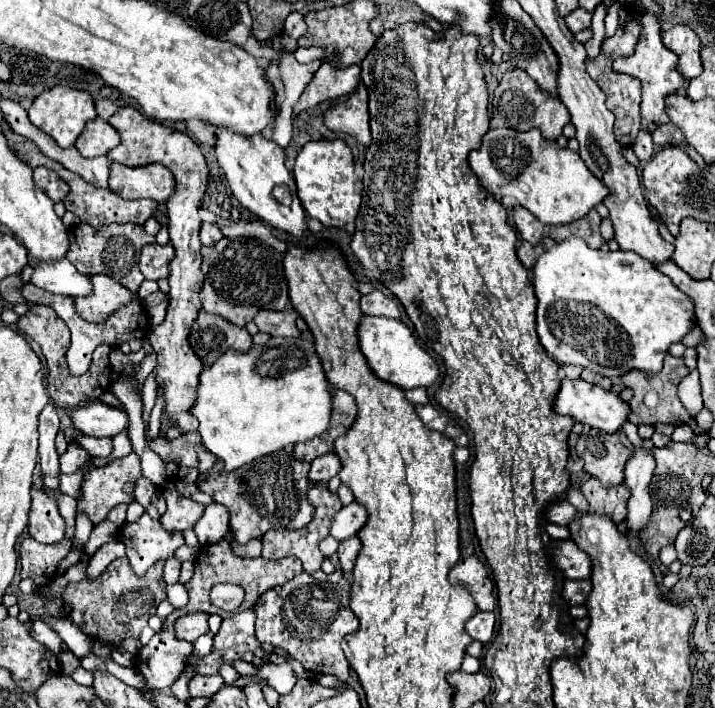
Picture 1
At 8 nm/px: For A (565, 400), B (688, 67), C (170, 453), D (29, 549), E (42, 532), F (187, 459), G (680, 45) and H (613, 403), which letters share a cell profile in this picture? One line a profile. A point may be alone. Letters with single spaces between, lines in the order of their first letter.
A H
B G
C F
D
E

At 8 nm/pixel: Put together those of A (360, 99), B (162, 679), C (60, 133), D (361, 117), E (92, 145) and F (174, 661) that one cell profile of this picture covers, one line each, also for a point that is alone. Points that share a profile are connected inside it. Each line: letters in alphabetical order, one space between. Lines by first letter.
A D
B F
C
E

